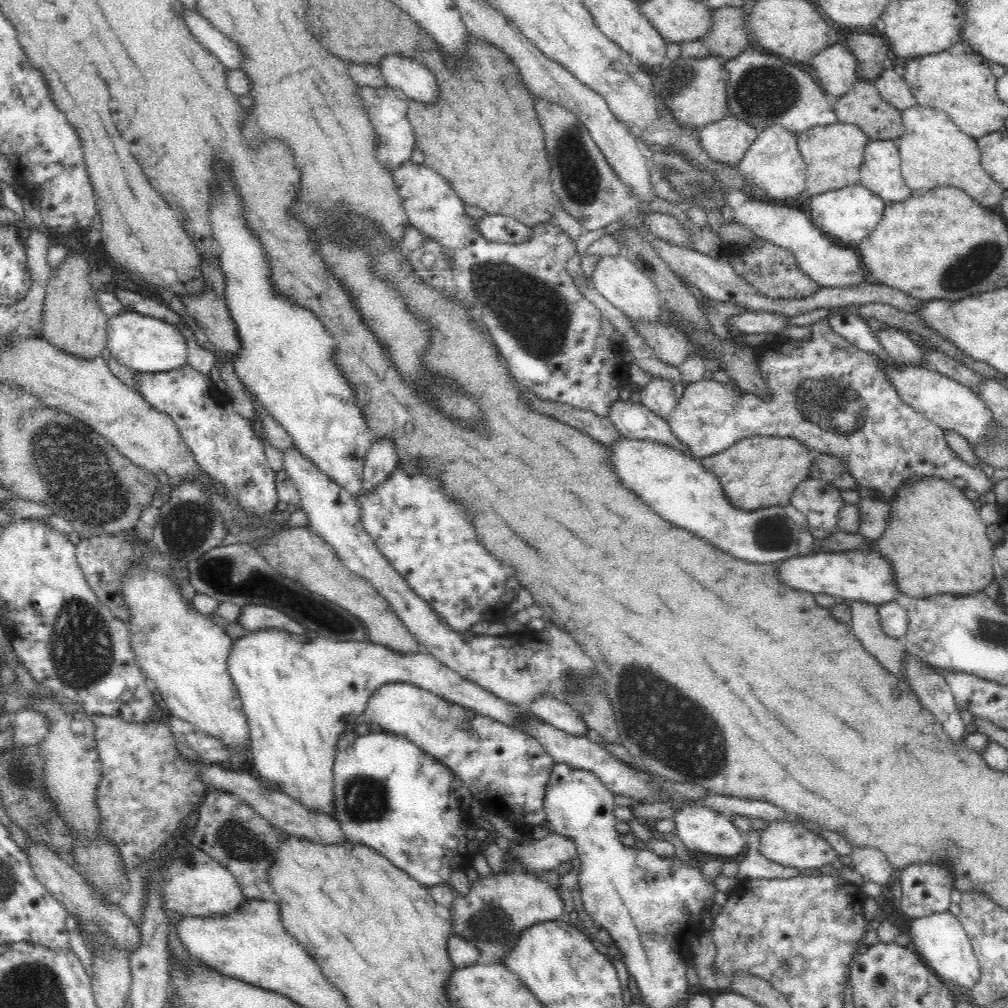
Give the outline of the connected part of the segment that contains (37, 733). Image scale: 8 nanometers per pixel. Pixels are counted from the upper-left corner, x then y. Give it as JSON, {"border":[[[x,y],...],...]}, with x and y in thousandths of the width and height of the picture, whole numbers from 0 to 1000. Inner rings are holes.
{"border":[[[34,703],[14,706],[11,718],[14,728],[12,728],[10,738],[15,742],[38,738],[50,724],[50,715],[46,713],[46,709]]]}

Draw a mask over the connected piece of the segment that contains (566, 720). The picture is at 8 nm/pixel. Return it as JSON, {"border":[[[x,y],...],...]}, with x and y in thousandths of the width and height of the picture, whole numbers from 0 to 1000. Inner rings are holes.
{"border":[[[534,688],[524,700],[525,708],[533,710],[538,716],[551,720],[563,728],[582,730],[584,722],[576,710],[558,692],[545,688]]]}

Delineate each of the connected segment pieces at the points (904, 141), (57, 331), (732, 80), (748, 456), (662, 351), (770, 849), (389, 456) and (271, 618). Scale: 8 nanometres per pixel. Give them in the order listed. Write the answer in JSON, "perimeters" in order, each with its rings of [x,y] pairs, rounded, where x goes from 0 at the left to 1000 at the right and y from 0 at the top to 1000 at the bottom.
{"perimeters":[[[[911,103],[894,110],[897,133],[887,139],[894,157],[894,174],[899,185],[906,190],[925,188],[935,185],[945,185],[956,188],[962,196],[972,200],[974,204],[988,204],[994,198],[997,189],[973,164],[973,151],[969,144],[969,138],[956,133],[944,121],[944,118],[936,110],[929,107],[921,107]]],[[[65,254],[52,269],[43,301],[42,335],[59,347],[91,357],[106,344],[108,314],[99,307],[96,289],[89,283],[89,262],[85,254]]],[[[740,50],[728,58],[719,60],[717,66],[722,70],[723,75],[719,92],[725,113],[741,121],[752,131],[762,125],[773,123],[786,132],[794,132],[807,125],[821,125],[830,121],[828,109],[823,100],[819,98],[820,93],[810,83],[808,77],[800,70],[776,62],[774,56]]],[[[747,432],[692,457],[712,475],[726,502],[734,506],[750,506],[784,499],[790,482],[803,473],[808,455],[806,446],[788,435]]],[[[660,316],[651,320],[635,320],[626,318],[631,330],[635,330],[643,344],[657,360],[673,364],[681,358],[685,349],[685,339],[678,329],[672,329],[668,324],[659,324]]],[[[794,812],[791,813],[768,813],[768,815],[762,814],[762,819],[754,824],[754,845],[762,853],[770,855],[770,857],[776,857],[776,859],[785,859],[793,863],[799,861],[813,861],[819,859],[819,857],[825,857],[831,851],[831,847],[817,830],[802,824],[798,820]]],[[[385,434],[369,438],[362,452],[360,464],[359,489],[374,485],[395,460],[395,451]]],[[[248,599],[240,601],[235,617],[248,627],[262,625],[262,623],[285,625],[288,629],[296,630],[305,627],[301,619],[276,607],[276,605],[272,605],[272,603],[268,603],[268,601],[248,601]]]]}

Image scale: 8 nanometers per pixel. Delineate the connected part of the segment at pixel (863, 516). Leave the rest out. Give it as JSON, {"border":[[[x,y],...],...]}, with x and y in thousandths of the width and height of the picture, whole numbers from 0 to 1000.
{"border":[[[858,493],[853,494],[849,502],[853,511],[853,531],[861,537],[870,537],[883,518],[883,501],[880,496]]]}

